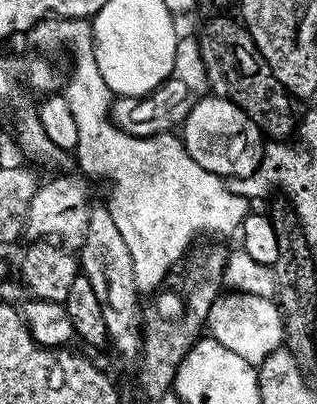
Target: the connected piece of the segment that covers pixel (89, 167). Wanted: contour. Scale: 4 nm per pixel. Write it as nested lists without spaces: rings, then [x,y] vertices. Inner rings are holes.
[[[62,17],[39,21],[29,30],[27,40],[41,49],[49,49],[52,45],[65,45],[69,41],[69,49],[73,52],[73,74],[70,75],[65,89],[63,85],[63,95],[71,107],[75,128],[79,130],[75,165],[77,161],[78,167],[83,172],[106,173],[113,180],[107,208],[111,219],[115,219],[115,227],[119,227],[119,235],[123,235],[127,243],[127,251],[131,251],[131,267],[135,283],[142,294],[149,292],[152,294],[162,288],[161,280],[173,268],[176,270],[182,264],[183,258],[190,252],[189,244],[200,233],[236,234],[240,230],[246,215],[246,210],[241,209],[243,198],[237,193],[232,193],[228,184],[217,174],[199,167],[199,163],[195,163],[195,159],[189,157],[180,136],[132,137],[113,124],[111,106],[115,96],[99,73],[93,50],[93,27],[88,20],[80,17]]]

